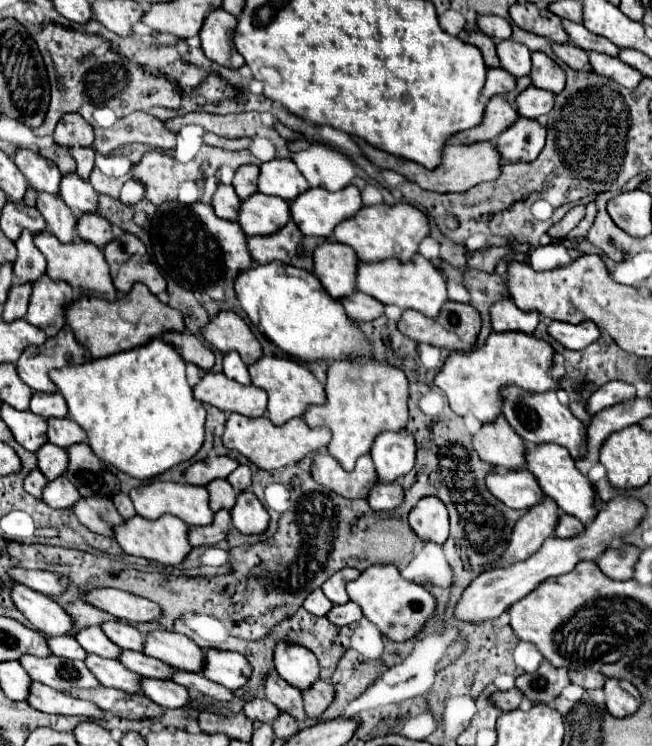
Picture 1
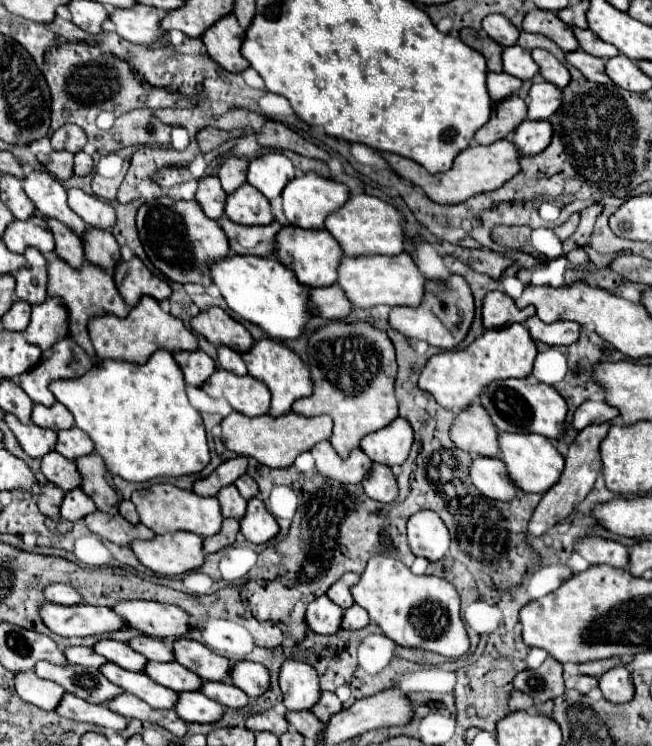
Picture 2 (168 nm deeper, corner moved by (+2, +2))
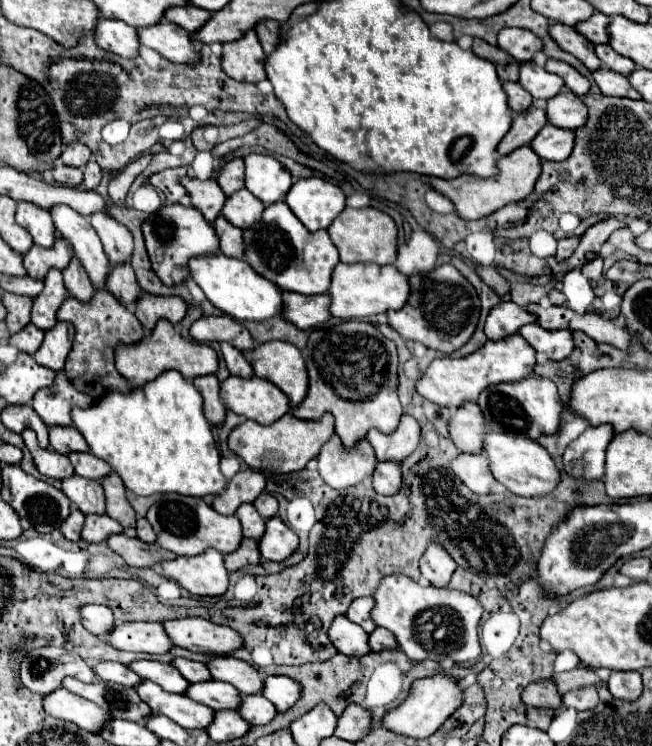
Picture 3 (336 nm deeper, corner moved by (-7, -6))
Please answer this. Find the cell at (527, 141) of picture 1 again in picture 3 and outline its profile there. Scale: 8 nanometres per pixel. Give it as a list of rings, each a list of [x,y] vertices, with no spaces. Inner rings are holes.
[[[544,125],[542,131],[532,139],[530,147],[540,159],[564,161],[568,159],[574,145],[574,133],[570,129],[560,129],[554,125]]]

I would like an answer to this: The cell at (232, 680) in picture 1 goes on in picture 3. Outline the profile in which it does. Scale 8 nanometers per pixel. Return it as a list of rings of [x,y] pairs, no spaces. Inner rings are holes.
[[[268,675],[260,693],[268,701],[274,703],[274,707],[276,707],[278,713],[282,713],[282,711],[286,711],[288,707],[292,707],[298,701],[300,691],[302,691],[302,687],[296,681],[292,681],[290,677]]]

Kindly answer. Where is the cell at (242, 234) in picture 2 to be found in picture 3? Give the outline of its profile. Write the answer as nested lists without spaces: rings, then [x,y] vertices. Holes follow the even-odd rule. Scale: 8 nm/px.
[[[218,217],[214,221],[214,229],[216,229],[218,237],[220,237],[220,253],[224,253],[228,257],[242,259],[244,257],[242,231],[238,227],[234,227],[230,221],[226,221],[226,217]]]

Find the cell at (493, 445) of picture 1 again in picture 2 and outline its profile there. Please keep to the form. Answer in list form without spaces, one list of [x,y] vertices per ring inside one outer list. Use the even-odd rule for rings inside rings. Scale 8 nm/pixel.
[[[471,403],[469,409],[455,415],[449,435],[451,441],[467,453],[487,457],[495,457],[499,453],[497,429],[489,413],[479,403]]]

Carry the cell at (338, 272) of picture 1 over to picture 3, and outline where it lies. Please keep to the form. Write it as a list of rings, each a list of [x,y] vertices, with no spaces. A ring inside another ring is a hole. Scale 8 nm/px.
[[[284,201],[266,205],[262,219],[250,229],[244,229],[244,245],[244,261],[248,261],[248,265],[252,265],[256,273],[280,285],[282,291],[294,291],[302,295],[326,293],[330,289],[332,271],[340,261],[338,249],[334,247],[328,231],[318,229],[316,233],[310,233],[308,229],[304,229],[304,225],[294,217]]]

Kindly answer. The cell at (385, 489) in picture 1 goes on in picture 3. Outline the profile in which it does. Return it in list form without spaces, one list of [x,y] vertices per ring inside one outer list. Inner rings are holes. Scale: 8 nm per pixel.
[[[378,463],[376,473],[372,475],[372,487],[380,495],[396,495],[402,487],[402,473],[400,465],[396,463]]]

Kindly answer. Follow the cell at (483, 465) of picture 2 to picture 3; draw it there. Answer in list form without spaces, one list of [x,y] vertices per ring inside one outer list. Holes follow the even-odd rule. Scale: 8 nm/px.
[[[458,455],[452,461],[452,469],[476,495],[492,493],[494,477],[484,455]]]

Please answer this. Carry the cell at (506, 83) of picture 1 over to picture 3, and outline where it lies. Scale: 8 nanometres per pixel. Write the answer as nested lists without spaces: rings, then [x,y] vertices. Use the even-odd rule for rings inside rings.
[[[504,83],[502,87],[504,87],[506,95],[508,95],[508,107],[514,113],[522,113],[522,111],[526,111],[532,105],[532,95],[526,89],[522,89],[522,85],[518,85],[518,83]]]

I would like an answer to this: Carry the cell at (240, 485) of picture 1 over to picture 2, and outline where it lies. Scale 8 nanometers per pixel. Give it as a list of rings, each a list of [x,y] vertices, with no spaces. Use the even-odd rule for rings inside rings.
[[[249,475],[239,477],[239,481],[235,481],[235,487],[239,489],[239,493],[241,493],[245,499],[253,499],[253,497],[259,495],[259,487],[257,487],[257,483],[255,483]]]

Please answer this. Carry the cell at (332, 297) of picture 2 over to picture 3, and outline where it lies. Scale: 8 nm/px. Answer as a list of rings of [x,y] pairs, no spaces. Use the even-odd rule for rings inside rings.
[[[284,293],[288,303],[288,321],[298,329],[314,329],[332,319],[330,313],[330,295],[302,295],[302,293]]]

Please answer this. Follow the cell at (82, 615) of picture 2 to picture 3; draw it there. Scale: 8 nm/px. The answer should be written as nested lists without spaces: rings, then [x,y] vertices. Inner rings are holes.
[[[130,621],[110,629],[106,641],[122,651],[144,651],[144,653],[166,653],[172,647],[164,629],[158,623]]]

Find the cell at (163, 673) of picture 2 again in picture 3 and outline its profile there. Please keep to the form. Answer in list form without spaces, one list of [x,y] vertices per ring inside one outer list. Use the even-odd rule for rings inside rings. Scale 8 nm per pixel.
[[[202,681],[202,683],[190,683],[186,693],[192,701],[198,701],[214,711],[218,709],[236,709],[240,703],[240,693],[224,683],[224,681]]]

